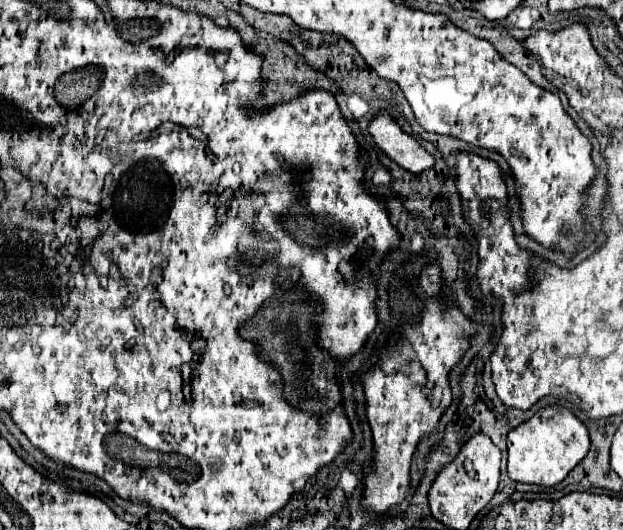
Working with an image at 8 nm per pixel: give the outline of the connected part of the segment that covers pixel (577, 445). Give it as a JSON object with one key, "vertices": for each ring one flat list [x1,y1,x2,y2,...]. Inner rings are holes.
{"vertices":[[547,406,507,434,507,450,507,472,511,480,555,486,585,458,589,450,589,432,571,410,563,406]]}

